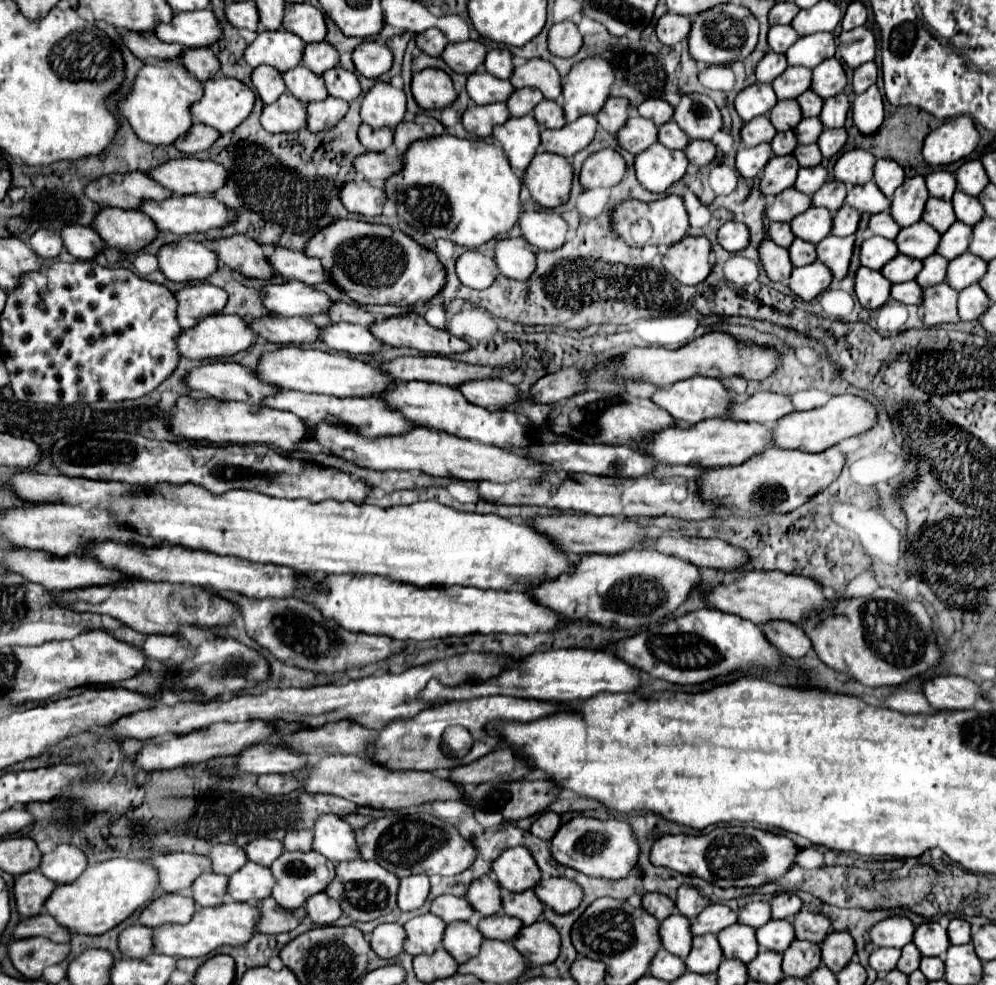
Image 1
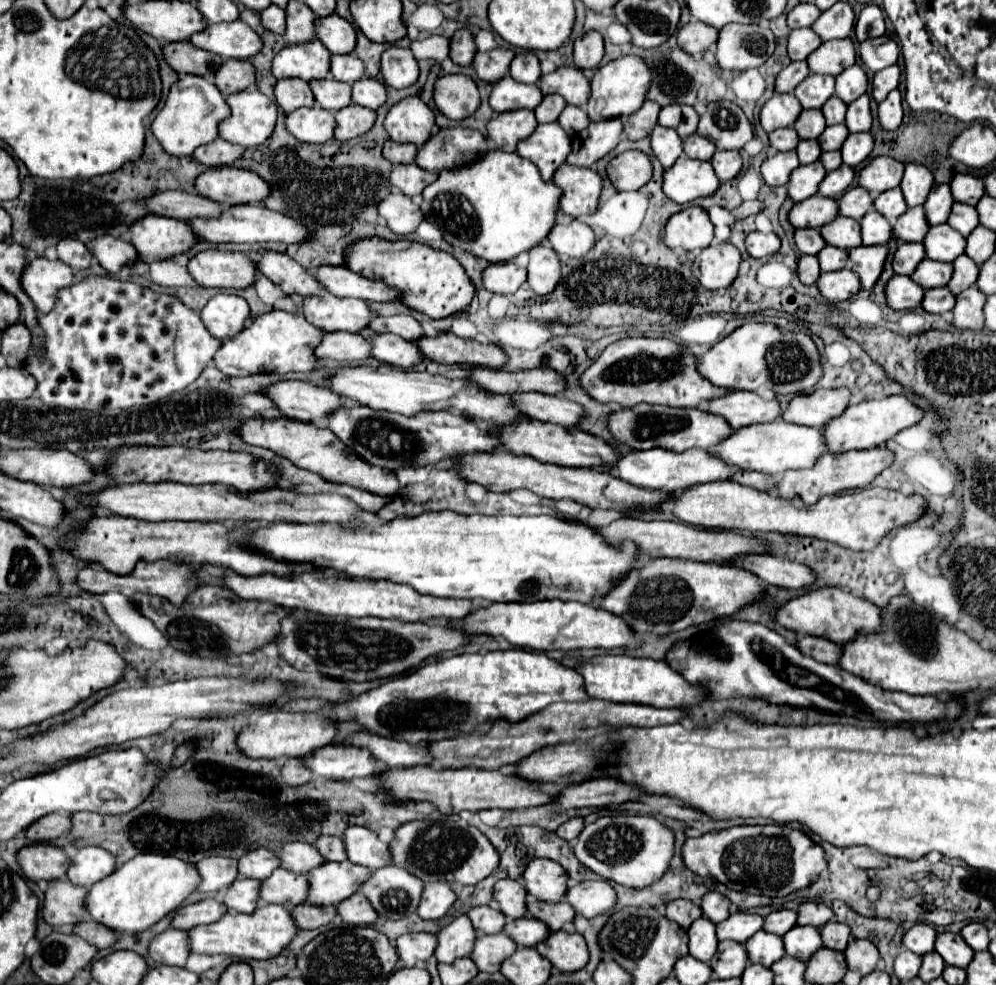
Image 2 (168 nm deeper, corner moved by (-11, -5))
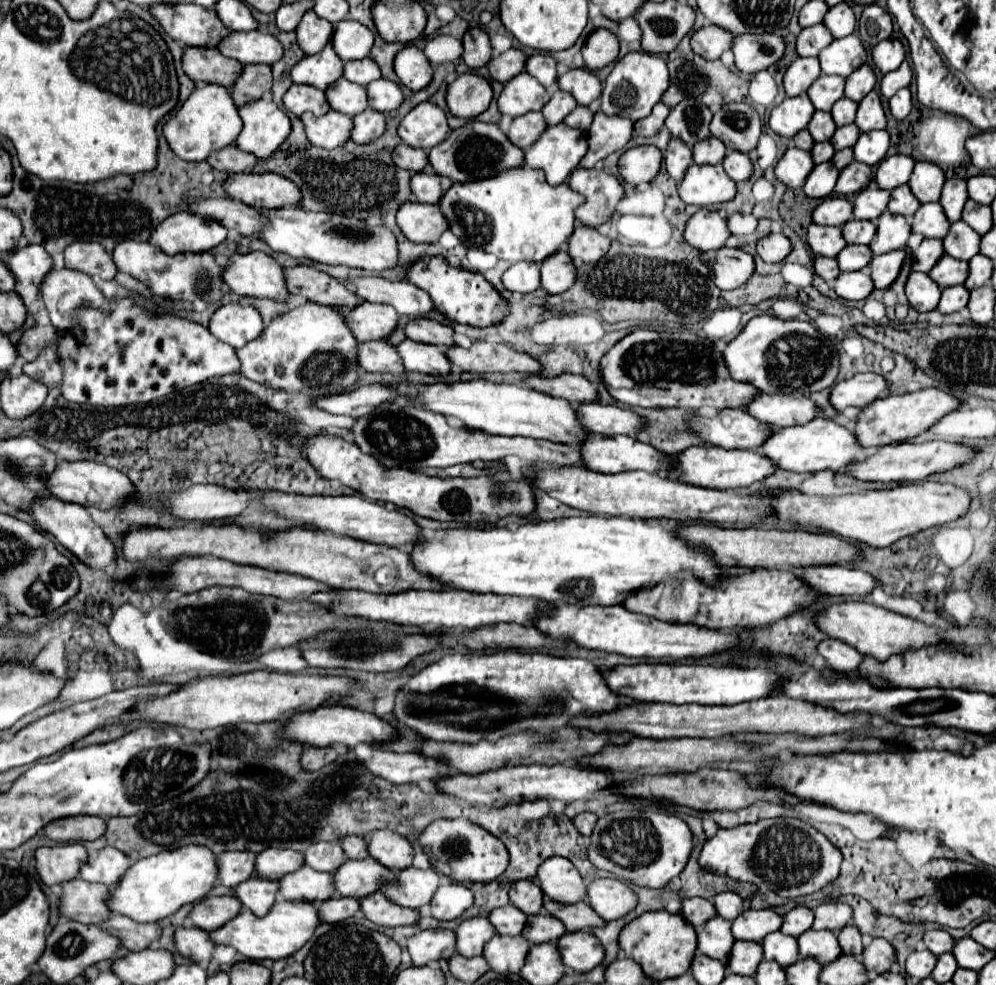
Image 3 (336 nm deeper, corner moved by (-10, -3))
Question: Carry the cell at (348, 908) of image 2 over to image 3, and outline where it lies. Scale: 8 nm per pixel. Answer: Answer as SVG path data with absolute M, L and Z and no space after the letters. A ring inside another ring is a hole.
M379 891L367 895L361 901L361 911L363 911L365 919L369 919L375 925L383 925L383 927L413 925L417 921L417 913L413 909L391 903L383 895L379 895Z

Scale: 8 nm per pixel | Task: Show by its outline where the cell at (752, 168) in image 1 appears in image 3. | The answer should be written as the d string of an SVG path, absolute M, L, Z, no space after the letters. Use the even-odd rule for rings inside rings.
M789 145L789 149L785 151L785 155L777 161L775 165L775 177L785 183L787 187L801 187L805 177L809 175L809 171L813 169L813 159L809 155L809 151L801 151L793 145Z

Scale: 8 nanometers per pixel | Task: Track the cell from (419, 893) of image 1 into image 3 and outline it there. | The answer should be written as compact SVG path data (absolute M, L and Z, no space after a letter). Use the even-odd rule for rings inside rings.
M461 883L443 885L435 891L431 899L431 915L441 921L451 921L459 917L471 903L473 903L473 893L465 885Z

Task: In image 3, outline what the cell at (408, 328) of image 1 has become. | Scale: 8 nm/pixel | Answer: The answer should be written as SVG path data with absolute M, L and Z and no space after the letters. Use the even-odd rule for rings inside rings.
M473 341L469 349L463 349L459 345L447 347L445 351L447 359L453 363L459 371L471 371L471 373L539 373L539 363L529 357L527 353L521 353L513 347L501 345L501 343L489 343L489 341Z

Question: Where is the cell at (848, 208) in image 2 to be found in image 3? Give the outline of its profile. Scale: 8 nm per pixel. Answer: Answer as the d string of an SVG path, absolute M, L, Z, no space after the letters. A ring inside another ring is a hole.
M867 187L859 191L853 199L853 219L877 219L889 201L889 191Z

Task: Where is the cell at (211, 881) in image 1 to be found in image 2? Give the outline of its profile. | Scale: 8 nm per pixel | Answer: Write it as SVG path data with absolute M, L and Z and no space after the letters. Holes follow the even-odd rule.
M236 879L234 885L224 895L224 905L238 913L252 913L260 901L262 881L256 879Z

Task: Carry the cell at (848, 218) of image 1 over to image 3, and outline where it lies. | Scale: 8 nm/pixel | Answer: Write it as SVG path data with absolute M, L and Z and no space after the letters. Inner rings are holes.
M885 211L877 219L877 233L875 239L869 243L873 255L881 255L893 249L903 249L911 235L911 227L903 215L893 215Z

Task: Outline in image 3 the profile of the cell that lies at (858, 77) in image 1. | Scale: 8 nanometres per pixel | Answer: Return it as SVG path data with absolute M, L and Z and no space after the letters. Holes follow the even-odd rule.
M903 61L895 71L889 71L889 73L883 75L883 79L881 79L881 93L887 99L893 97L901 87L907 87L911 83L911 77L913 77L911 67L909 67L907 61Z

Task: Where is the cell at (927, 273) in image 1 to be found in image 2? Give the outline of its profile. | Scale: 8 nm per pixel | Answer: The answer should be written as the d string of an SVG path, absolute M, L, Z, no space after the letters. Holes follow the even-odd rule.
M962 255L954 261L954 275L952 275L952 281L948 283L948 287L952 289L952 293L962 293L964 289L968 289L970 285L976 283L978 273L980 273L980 267L970 257Z

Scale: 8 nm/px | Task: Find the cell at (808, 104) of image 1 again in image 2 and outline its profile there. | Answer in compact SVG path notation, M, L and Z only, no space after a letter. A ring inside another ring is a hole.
M830 97L830 99L826 101L826 105L822 107L822 113L824 113L824 117L826 117L826 123L828 123L828 125L844 123L844 119L846 119L846 107L848 107L848 105L846 105L842 99Z

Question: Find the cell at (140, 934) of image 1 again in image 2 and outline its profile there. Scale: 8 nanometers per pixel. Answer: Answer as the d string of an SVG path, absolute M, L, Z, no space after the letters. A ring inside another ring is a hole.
M166 929L150 943L150 957L158 965L186 965L190 957L190 941L188 933L180 929Z

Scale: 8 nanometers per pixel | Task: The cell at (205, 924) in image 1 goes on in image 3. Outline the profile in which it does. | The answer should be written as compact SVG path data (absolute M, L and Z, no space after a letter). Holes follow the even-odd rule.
M277 901L265 917L255 917L245 907L239 911L237 917L227 921L223 927L209 933L209 939L215 945L231 945L241 955L245 955L251 961L263 961L263 959L283 959L293 955L297 949L301 949L309 937L313 935L315 927L319 925L319 915L313 903L309 901Z

